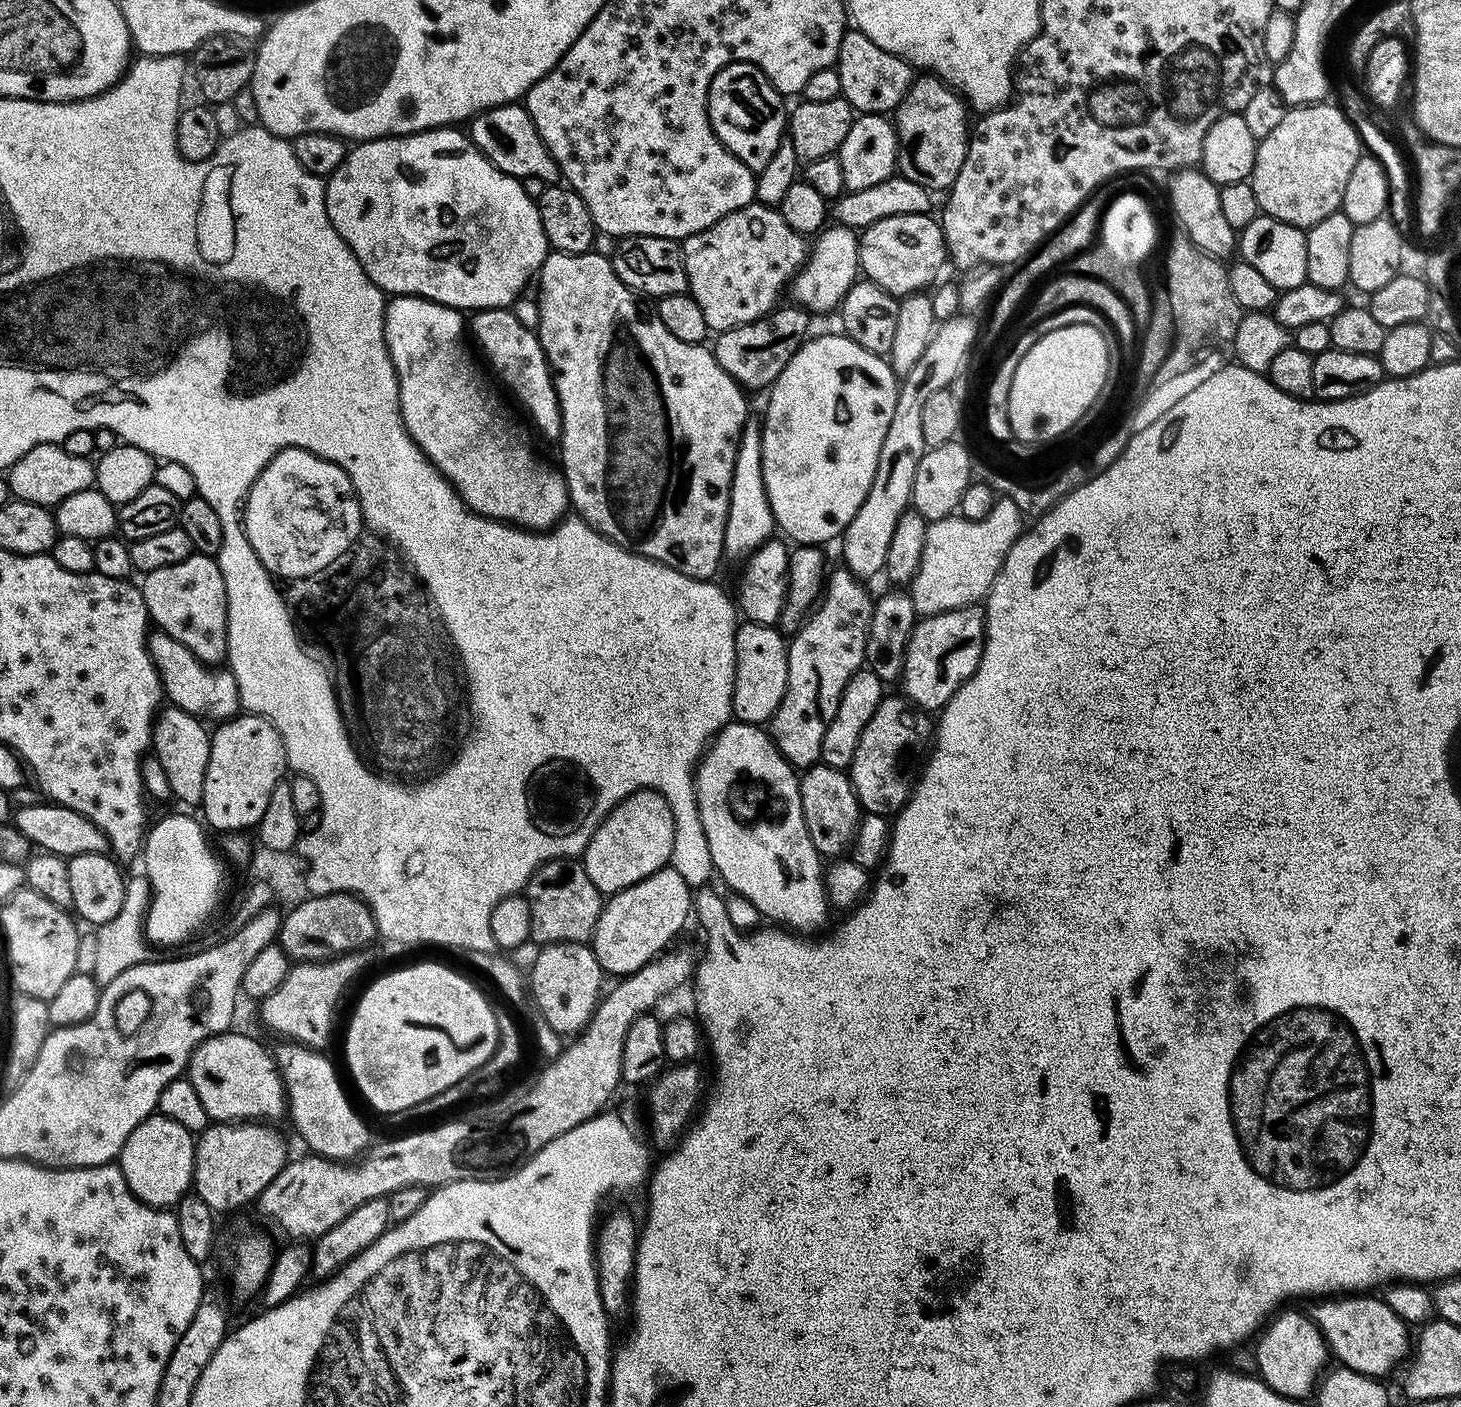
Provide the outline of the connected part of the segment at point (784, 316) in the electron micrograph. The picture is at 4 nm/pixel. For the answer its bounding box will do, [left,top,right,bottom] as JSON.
[710,306,809,390]

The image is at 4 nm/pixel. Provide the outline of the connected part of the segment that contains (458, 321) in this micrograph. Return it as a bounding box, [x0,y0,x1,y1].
[384,296,570,530]

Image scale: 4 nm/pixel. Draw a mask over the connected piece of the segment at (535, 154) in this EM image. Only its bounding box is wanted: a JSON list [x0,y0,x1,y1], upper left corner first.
[466,103,558,182]

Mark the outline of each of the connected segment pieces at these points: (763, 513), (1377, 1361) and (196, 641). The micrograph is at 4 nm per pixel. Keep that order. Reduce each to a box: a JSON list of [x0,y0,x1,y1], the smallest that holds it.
[[724,423,776,558],[1310,1294,1410,1378],[142,554,228,666]]

